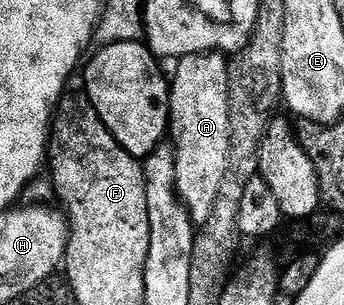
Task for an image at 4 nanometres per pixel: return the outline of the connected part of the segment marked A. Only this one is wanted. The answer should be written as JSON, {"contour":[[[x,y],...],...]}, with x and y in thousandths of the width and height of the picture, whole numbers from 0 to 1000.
{"contour":[[[605,167],[584,174],[561,174],[552,184],[535,184],[520,197],[526,226],[515,236],[515,275],[500,279],[491,305],[491,361],[497,370],[497,420],[509,436],[517,433],[515,452],[509,449],[509,475],[515,489],[515,610],[535,620],[538,646],[547,646],[547,675],[552,679],[552,702],[576,738],[602,728],[602,708],[616,692],[616,675],[625,666],[625,646],[634,639],[637,607],[645,593],[645,574],[654,564],[654,485],[666,485],[666,413],[669,377],[663,374],[663,210],[660,184],[645,167]]]}

